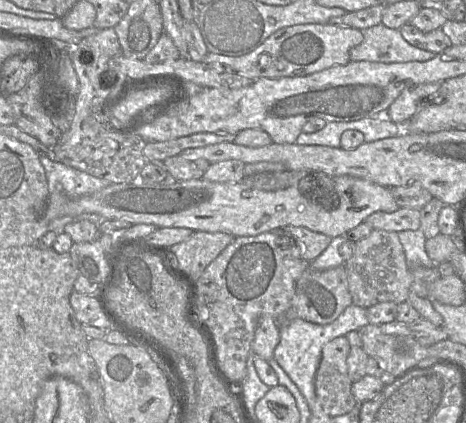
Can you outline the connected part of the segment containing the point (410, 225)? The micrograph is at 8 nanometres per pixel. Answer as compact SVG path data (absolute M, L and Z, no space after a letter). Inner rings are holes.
M399 208L395 212L376 211L369 215L365 222L373 229L400 232L415 231L420 228L420 210Z

